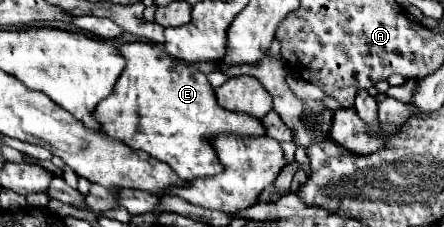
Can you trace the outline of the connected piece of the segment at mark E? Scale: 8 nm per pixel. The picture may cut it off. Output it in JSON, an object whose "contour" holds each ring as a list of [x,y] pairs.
{"contour":[[[142,42],[124,44],[120,52],[126,58],[126,68],[114,92],[94,110],[94,118],[102,124],[104,134],[136,150],[146,150],[160,162],[166,162],[180,178],[196,180],[222,172],[222,164],[210,144],[210,138],[216,134],[234,134],[242,138],[266,134],[260,120],[220,108],[214,98],[214,88],[196,66],[176,62],[162,48]]]}

